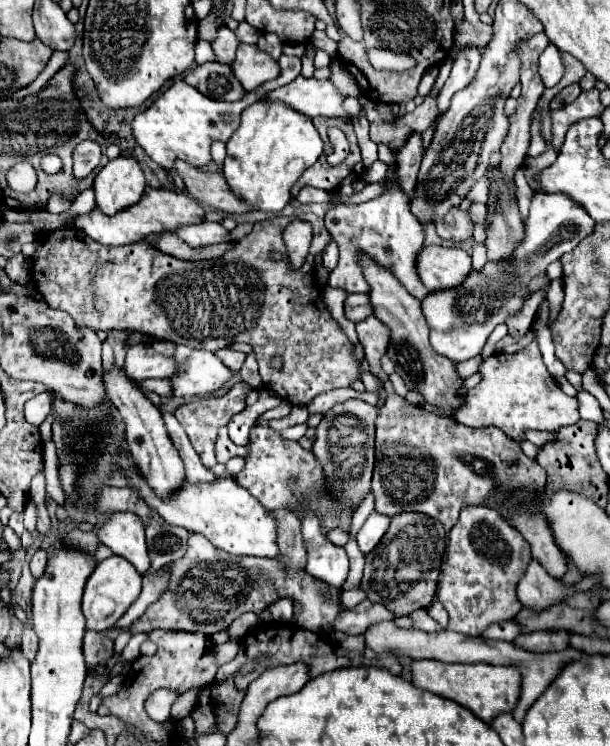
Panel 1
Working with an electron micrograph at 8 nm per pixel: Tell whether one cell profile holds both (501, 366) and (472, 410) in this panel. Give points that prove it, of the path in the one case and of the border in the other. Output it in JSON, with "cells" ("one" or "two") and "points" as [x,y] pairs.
{"cells":"one","points":[[490,388]]}

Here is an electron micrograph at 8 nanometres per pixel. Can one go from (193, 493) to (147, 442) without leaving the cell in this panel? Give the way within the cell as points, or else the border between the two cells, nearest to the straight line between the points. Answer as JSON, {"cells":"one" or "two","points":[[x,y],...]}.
{"cells":"two","points":[[134,470],[137,470],[146,479],[148,486],[161,499],[173,497],[174,491],[180,490],[187,481]]}

